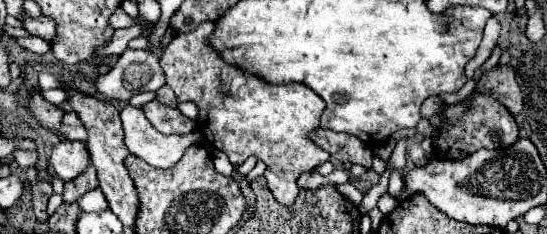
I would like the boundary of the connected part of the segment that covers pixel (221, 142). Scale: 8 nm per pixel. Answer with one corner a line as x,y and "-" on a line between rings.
206,21
190,33
174,35
162,53
166,85
176,93
178,101
192,101
198,107
196,127
214,149
226,153
234,167
242,165
250,155
262,159
266,163
266,187
276,203
282,207
292,205
300,191
296,185
298,175
330,159
324,149
318,149
308,139
308,131
320,125
324,101
306,85
270,85
226,65
208,43
212,29
214,23

